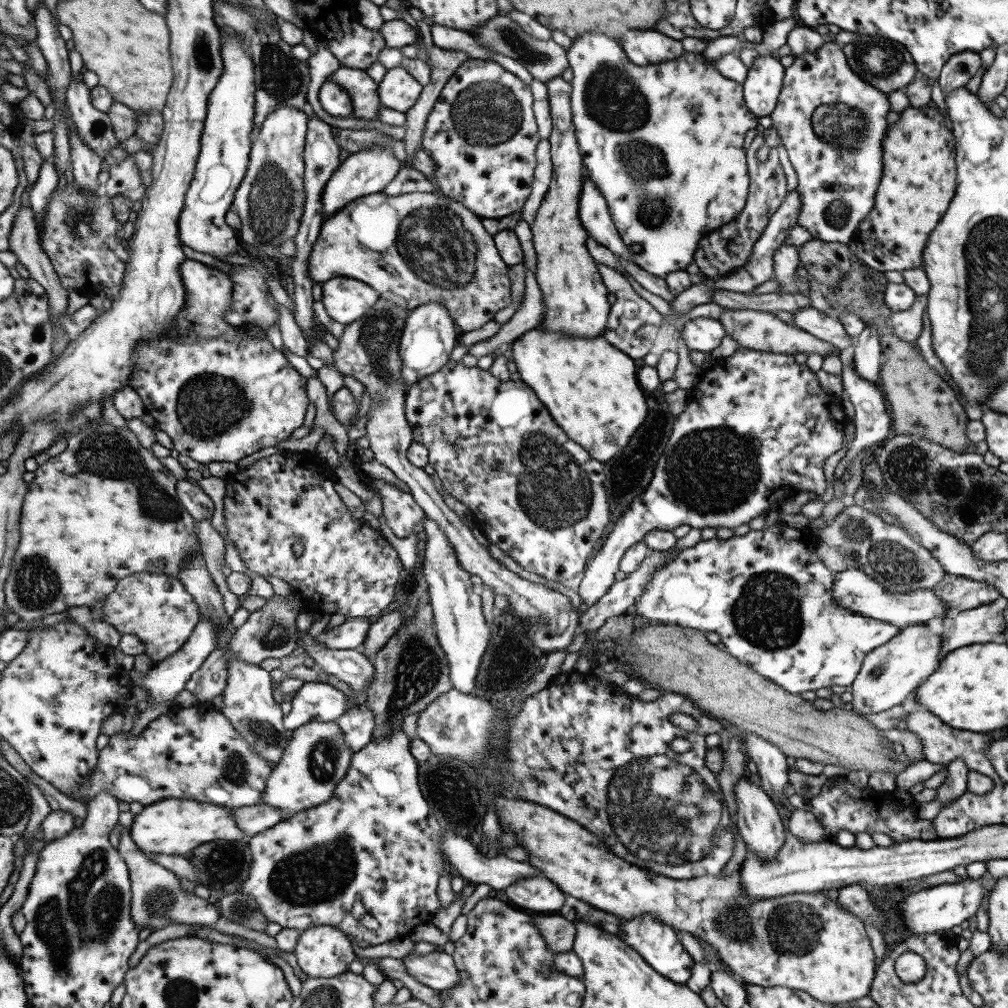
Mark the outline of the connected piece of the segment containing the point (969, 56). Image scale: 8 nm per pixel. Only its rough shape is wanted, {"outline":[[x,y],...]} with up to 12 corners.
{"outline":[[979,53],[952,54],[936,82],[944,96],[963,88],[980,66]]}

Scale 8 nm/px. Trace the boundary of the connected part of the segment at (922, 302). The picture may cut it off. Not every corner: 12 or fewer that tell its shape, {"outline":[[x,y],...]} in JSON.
{"outline":[[926,296],[907,310],[891,313],[887,327],[913,344],[921,334]]}

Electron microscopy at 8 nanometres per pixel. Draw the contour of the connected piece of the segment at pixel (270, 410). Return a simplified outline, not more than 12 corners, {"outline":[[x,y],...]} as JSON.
{"outline":[[179,265],[128,380],[181,456],[241,464],[302,425],[306,378],[236,337],[226,273]]}

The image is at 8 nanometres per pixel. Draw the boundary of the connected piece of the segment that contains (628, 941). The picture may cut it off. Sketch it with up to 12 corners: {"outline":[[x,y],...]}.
{"outline":[[651,914],[621,919],[616,934],[657,974],[685,985],[693,961]]}

